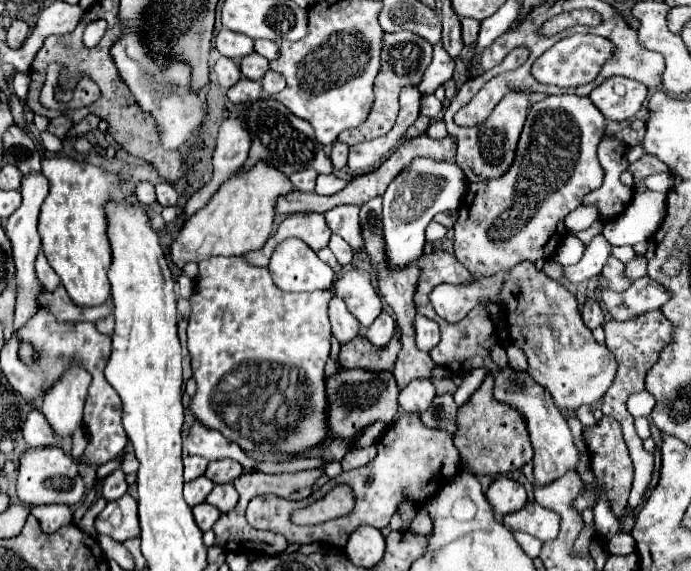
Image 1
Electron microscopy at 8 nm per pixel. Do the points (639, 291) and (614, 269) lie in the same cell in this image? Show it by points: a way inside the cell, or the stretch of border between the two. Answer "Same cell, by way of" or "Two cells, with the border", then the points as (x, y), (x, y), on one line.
Two cells, with the border (600, 277), (604, 278), (604, 284), (606, 285), (606, 288), (614, 292), (626, 291), (627, 289), (629, 289), (629, 287), (631, 287), (632, 282)

